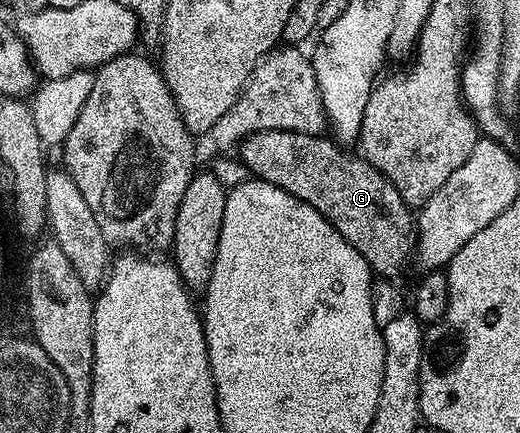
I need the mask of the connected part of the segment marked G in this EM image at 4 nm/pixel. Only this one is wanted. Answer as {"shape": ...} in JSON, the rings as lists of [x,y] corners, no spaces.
{"shape":[[[272,129],[251,133],[239,146],[241,161],[250,169],[252,176],[259,181],[266,181],[315,207],[363,259],[367,259],[370,269],[381,279],[397,279],[404,267],[415,253],[417,231],[415,213],[408,203],[395,191],[395,187],[376,167],[366,161],[364,156],[352,157],[348,148],[342,147],[328,136],[311,133],[296,133],[293,129]]]}

